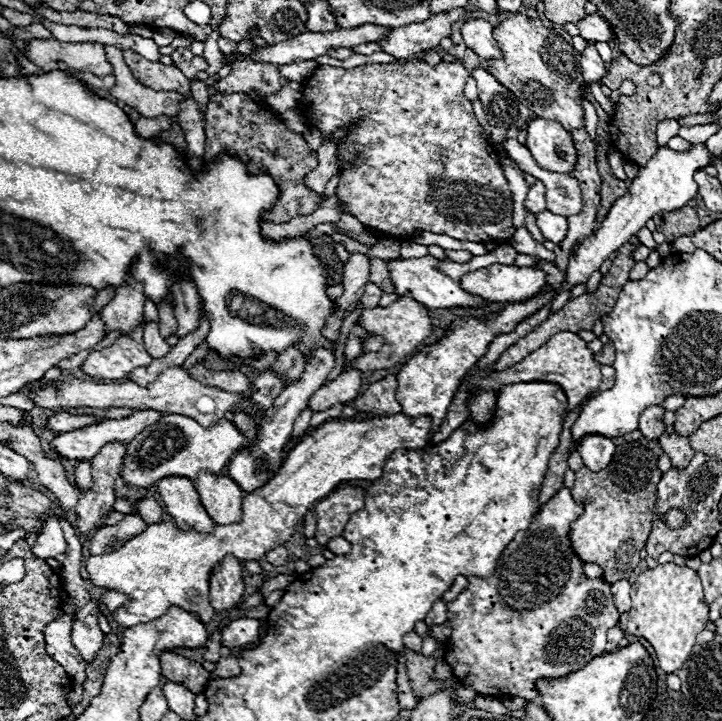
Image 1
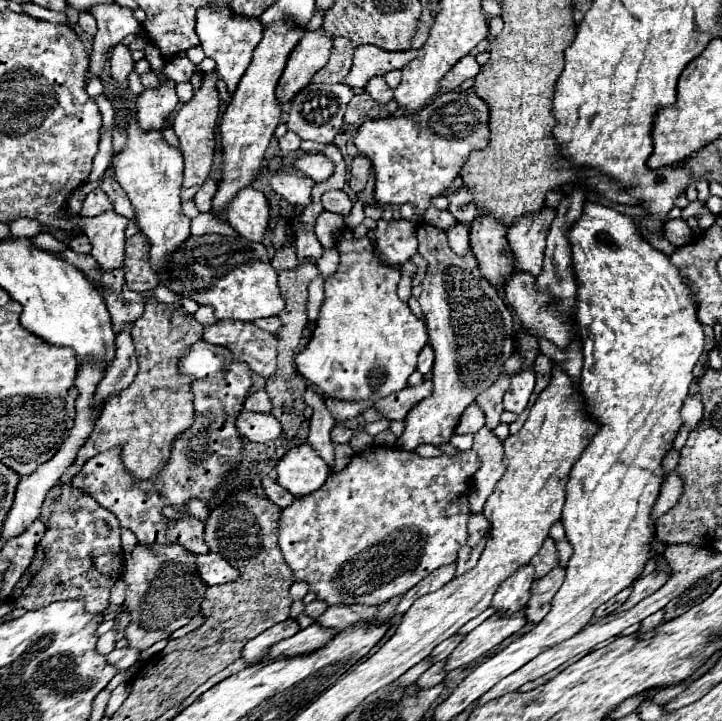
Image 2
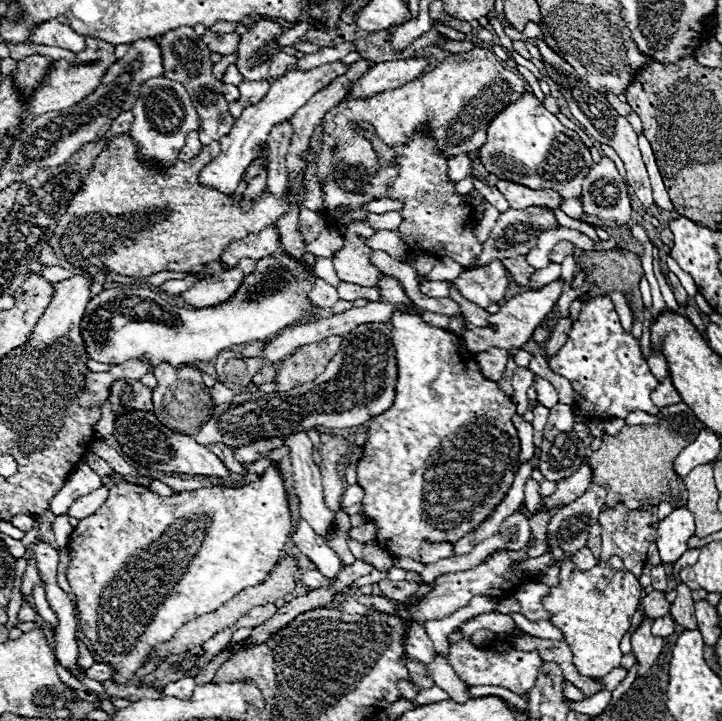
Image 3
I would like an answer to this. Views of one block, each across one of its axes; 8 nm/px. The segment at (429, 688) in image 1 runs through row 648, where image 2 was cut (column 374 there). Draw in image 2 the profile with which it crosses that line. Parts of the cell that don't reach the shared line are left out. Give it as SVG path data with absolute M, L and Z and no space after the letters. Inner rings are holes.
M422 382L418 386L410 386L404 388L396 394L390 394L388 398L382 398L374 404L374 408L382 414L382 418L386 420L404 420L404 416L408 414L408 410L418 404L422 398L426 398L432 392L432 384L430 382Z

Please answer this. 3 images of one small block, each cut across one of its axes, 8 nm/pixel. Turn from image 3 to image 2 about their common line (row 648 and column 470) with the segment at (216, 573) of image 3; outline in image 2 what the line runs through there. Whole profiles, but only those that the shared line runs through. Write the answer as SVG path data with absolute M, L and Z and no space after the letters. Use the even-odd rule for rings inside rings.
M444 92L418 112L404 116L388 116L378 120L364 120L354 136L354 146L358 152L372 160L376 174L376 200L384 206L412 204L420 214L430 206L434 196L440 196L458 176L464 160L476 148L488 144L488 106L480 102L474 92Z

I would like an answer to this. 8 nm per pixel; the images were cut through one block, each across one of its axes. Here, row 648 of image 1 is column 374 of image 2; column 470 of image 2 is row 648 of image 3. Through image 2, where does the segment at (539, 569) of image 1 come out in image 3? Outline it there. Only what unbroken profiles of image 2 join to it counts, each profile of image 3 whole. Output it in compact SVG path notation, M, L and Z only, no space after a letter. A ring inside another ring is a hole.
M466 640L452 644L448 660L450 664L454 664L454 670L468 686L502 686L518 696L526 696L526 692L536 682L538 668L542 666L538 652L522 652L522 650L512 648L508 654L496 654L488 648L478 648Z

